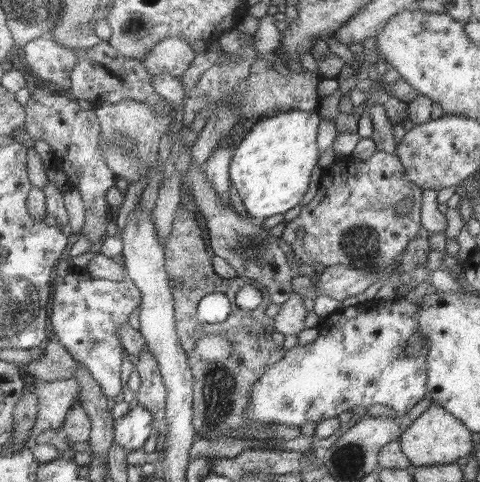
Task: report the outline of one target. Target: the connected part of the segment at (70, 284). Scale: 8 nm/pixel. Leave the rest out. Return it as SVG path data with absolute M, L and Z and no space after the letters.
M72 269L62 278L57 279L50 306L49 322L53 325L59 344L62 344L76 362L80 362L89 370L91 377L104 390L109 399L114 419L124 417L130 410L127 405L120 403L121 370L124 365L124 345L118 335L118 326L127 322L129 316L139 310L142 304L141 290L133 281L94 279L87 272L75 274Z

